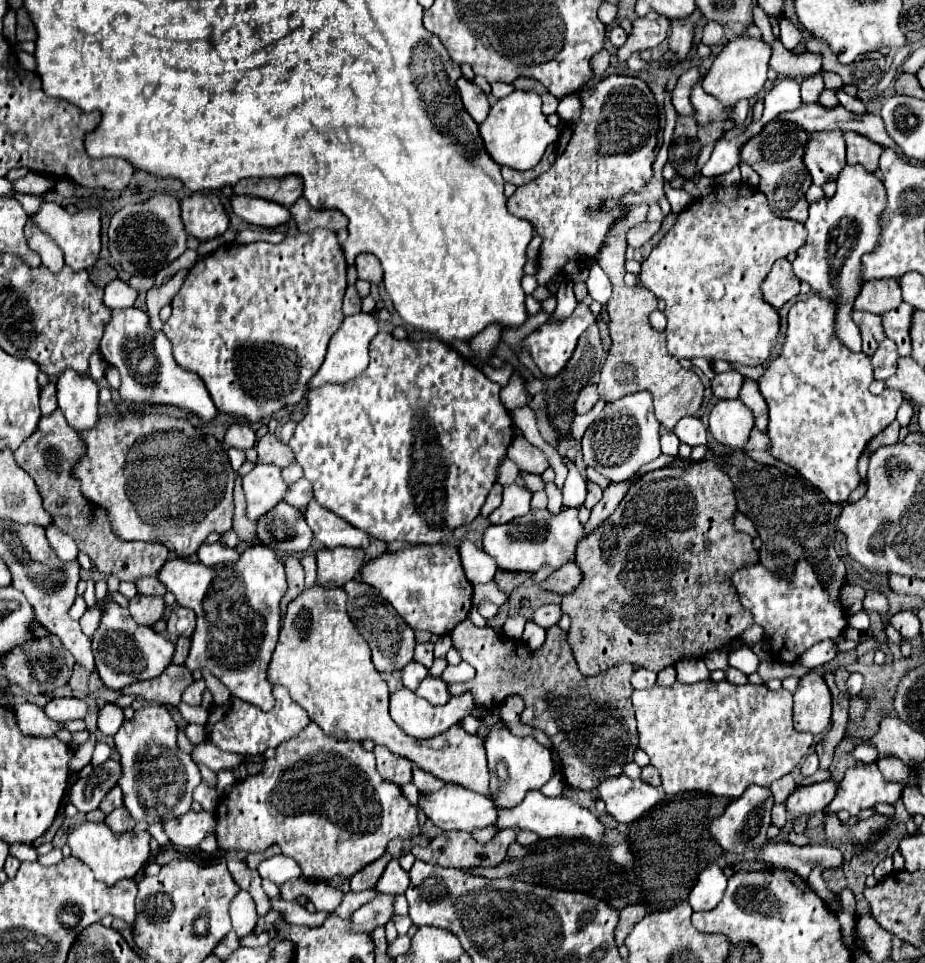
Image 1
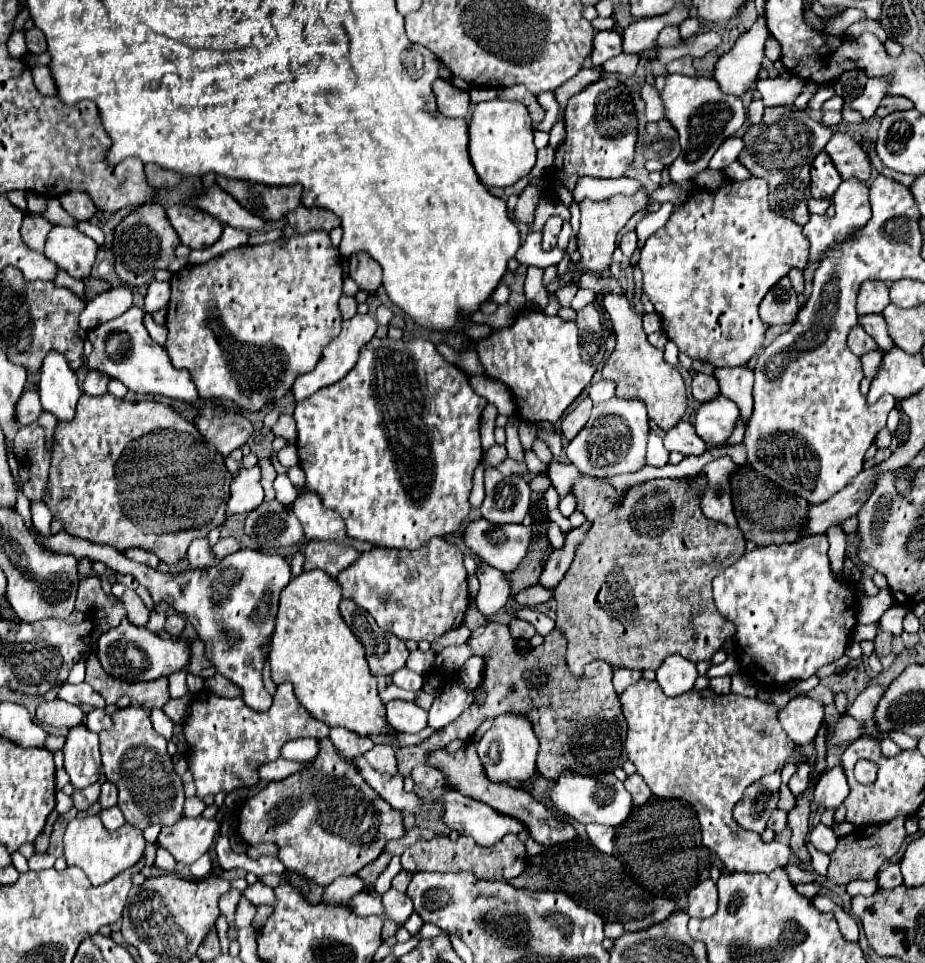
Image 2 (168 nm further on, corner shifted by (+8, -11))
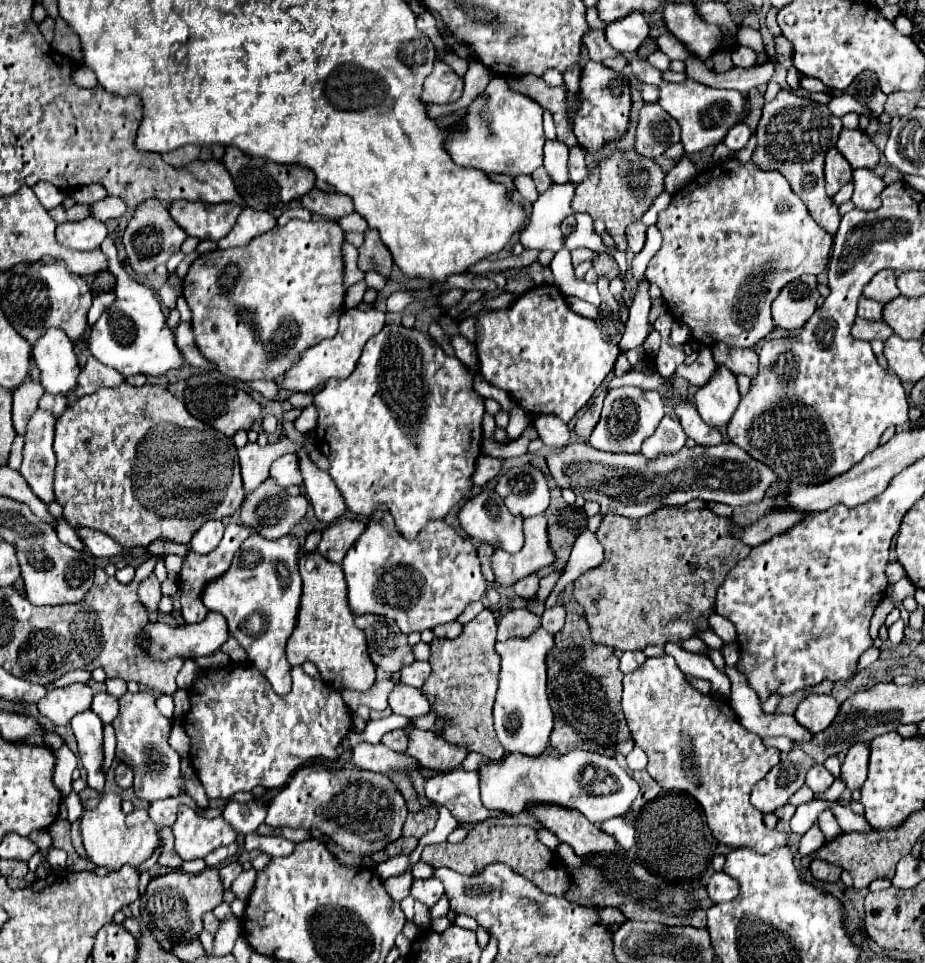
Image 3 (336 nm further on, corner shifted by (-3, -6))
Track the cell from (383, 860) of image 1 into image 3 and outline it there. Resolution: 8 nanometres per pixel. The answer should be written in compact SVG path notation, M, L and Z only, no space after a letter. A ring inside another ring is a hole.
M400 837L394 843L390 843L390 847L384 847L384 849L386 849L388 857L394 857L394 855L400 855L400 853L404 853L404 855L412 853L416 849L416 845L418 845L418 839L414 839L414 837L408 837L408 839Z

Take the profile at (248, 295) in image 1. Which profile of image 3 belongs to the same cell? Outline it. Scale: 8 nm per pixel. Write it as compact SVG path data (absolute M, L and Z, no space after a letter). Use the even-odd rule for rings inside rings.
M292 219L292 221L288 221L282 227L276 225L274 229L266 231L262 235L256 235L244 247L216 249L212 253L200 255L192 263L188 275L184 277L184 299L186 299L186 303L188 303L188 307L190 307L192 315L194 315L192 329L194 329L194 335L196 335L196 345L202 351L202 355L206 359L214 361L216 369L220 373L224 373L228 377L234 377L238 381L244 381L244 383L258 381L258 379L272 381L272 379L282 377L286 373L286 369L292 367L298 361L298 357L300 357L302 351L306 351L308 347L320 343L322 339L330 339L336 333L336 329L338 329L338 319L342 315L344 297L346 297L346 289L342 285L342 273L344 273L344 261L342 261L342 251L340 251L342 243L344 243L344 231L342 231L342 227L336 221L324 221L324 219L320 219L320 221L316 221L316 219L312 219L312 221L300 221L300 219Z

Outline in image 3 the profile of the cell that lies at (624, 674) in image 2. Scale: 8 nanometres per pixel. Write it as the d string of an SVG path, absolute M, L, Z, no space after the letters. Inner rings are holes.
M624 651L620 657L620 671L622 673L630 673L634 669L638 669L644 663L646 655L642 651Z

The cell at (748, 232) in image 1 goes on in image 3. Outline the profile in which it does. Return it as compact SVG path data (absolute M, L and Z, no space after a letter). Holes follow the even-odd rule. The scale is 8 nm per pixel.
M728 159L724 163L714 165L712 169L700 173L694 181L690 181L684 189L680 189L678 193L672 195L670 205L660 211L656 227L662 233L662 247L660 251L650 259L648 269L646 269L646 277L650 283L656 283L662 289L662 297L672 313L672 317L676 321L682 321L690 327L694 341L702 343L702 345L714 345L718 341L730 345L730 347L754 347L760 339L764 339L772 329L774 329L774 321L770 315L770 305L772 301L778 297L778 293L782 291L782 287L794 279L798 279L798 275L820 275L830 259L830 247L834 243L834 237L824 231L812 217L810 211L806 209L806 205L802 203L802 199L798 199L798 195L794 195L794 191L790 189L788 181L784 175L780 175L778 171L762 171L754 161L742 163L738 159Z

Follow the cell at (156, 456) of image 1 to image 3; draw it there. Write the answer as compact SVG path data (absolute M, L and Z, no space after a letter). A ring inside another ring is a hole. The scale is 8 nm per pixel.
M122 383L112 389L98 389L92 395L86 395L78 399L78 403L66 407L62 417L56 423L56 437L54 437L54 453L56 453L56 471L54 471L54 497L64 509L64 517L70 523L70 527L88 527L102 531L116 539L118 543L132 547L132 545L150 545L158 537L164 537L174 543L190 543L192 535L210 519L224 519L232 515L234 511L240 509L244 501L244 491L242 491L242 477L240 477L240 463L238 463L238 451L236 445L232 443L230 437L222 435L220 431L214 431L214 427L198 421L192 417L184 403L176 399L166 387L162 385L142 385L142 387L132 387L128 383Z

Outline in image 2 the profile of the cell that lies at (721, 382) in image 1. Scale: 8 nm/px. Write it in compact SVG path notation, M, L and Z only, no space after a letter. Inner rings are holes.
M695 374L693 376L693 384L691 384L691 392L695 396L697 402L705 402L705 400L713 400L715 396L719 396L719 384L713 376L707 374Z

